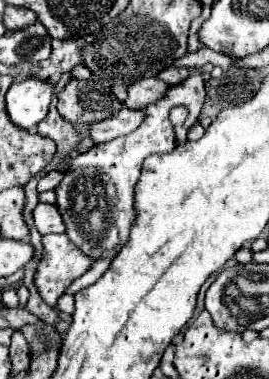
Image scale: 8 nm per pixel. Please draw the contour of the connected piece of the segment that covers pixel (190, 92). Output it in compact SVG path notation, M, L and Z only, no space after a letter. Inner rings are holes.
M191 73L183 83L171 85L165 97L157 99L155 103L149 103L143 109L145 119L135 131L107 143L97 143L69 163L65 177L55 187L57 195L55 205L63 217L67 237L89 259L93 261L113 259L117 251L127 245L129 229L137 219L133 191L135 183L139 181L143 161L149 155L171 153L177 147L173 123L169 121L169 111L177 105L183 105L189 111L185 127L191 127L201 113L203 101L205 101L205 81L201 73Z

